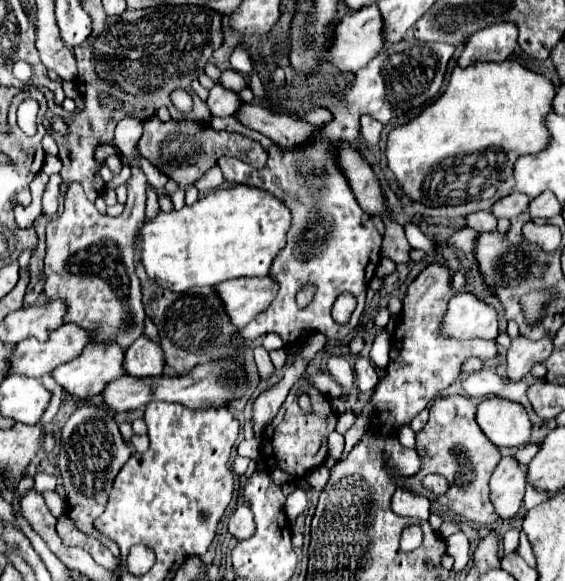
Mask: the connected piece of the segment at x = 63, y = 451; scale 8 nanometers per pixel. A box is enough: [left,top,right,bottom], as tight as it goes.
[58,405,132,557]

